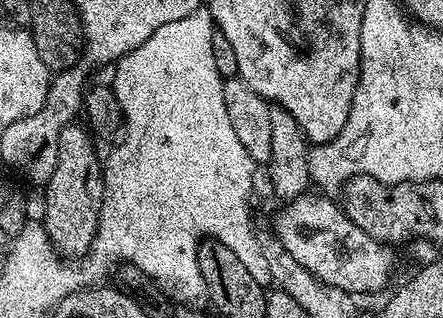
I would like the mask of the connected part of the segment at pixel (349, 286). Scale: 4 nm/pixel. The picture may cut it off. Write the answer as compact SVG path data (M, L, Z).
M306 193L297 199L290 199L277 215L273 227L275 238L281 242L283 249L327 285L343 289L348 295L361 297L364 291L377 291L389 279L393 271L392 246L375 241L359 225L347 218L344 210L332 203L332 198L324 194Z

